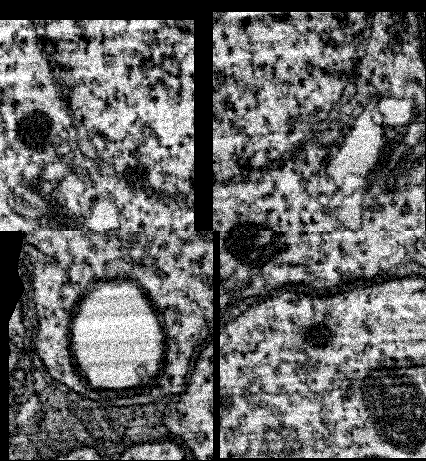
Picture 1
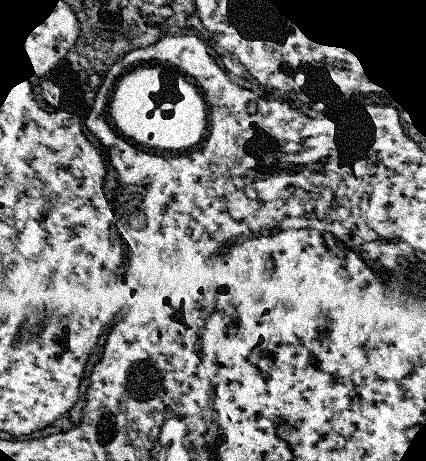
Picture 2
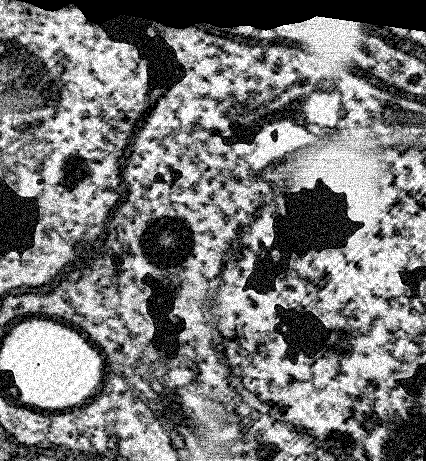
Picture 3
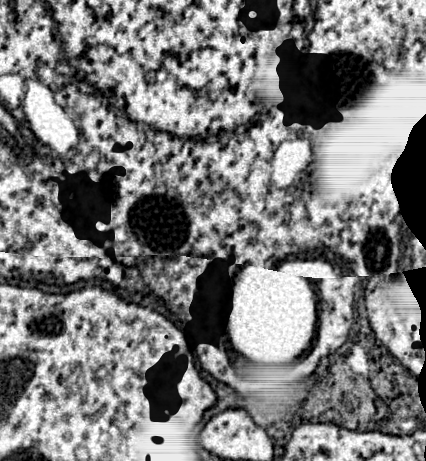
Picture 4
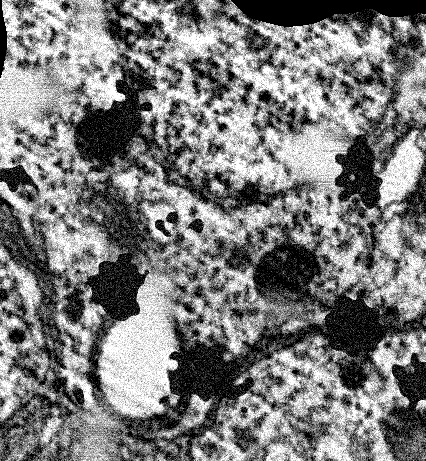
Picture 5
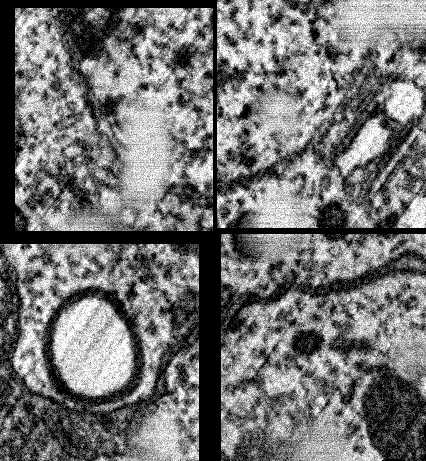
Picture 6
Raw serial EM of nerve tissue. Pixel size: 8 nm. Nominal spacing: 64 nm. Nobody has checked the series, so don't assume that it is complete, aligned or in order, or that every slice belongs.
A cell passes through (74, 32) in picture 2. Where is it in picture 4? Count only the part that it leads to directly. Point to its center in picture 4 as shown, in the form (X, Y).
(233, 435)

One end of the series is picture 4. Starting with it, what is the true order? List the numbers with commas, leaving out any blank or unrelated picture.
4, 5, 1, 3, 6, 2

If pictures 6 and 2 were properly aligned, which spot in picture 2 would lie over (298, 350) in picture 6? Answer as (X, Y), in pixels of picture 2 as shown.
(47, 273)

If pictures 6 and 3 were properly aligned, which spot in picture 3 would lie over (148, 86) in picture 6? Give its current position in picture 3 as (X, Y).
(307, 376)

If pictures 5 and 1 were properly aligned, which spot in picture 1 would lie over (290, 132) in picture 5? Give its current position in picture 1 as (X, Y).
(245, 111)

